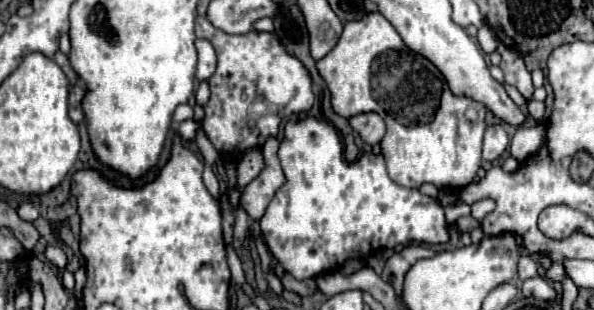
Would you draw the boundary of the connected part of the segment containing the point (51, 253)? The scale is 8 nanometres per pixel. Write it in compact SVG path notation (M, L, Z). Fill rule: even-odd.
M49 245L49 247L45 249L45 257L47 257L57 269L65 269L65 265L67 265L67 257L65 257L63 249L59 249L59 247Z

